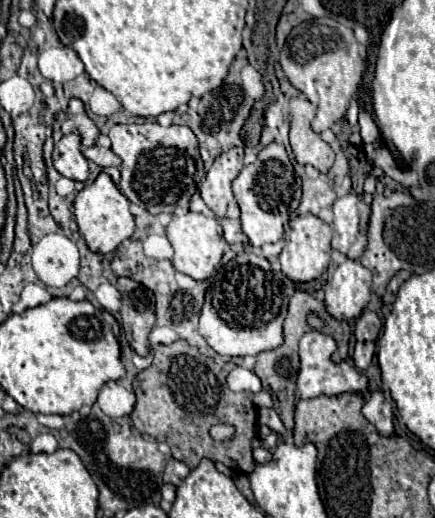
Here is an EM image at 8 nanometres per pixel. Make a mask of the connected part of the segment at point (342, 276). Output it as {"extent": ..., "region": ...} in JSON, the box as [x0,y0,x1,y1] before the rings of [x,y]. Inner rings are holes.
{"extent":[326,259,372,319],"region":[[[346,259],[334,271],[330,287],[326,289],[326,309],[336,319],[356,319],[370,301],[372,273],[360,261]]]}

